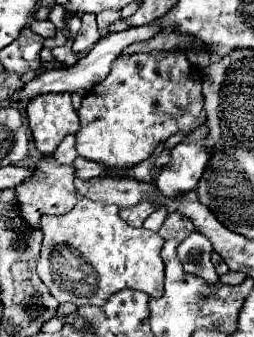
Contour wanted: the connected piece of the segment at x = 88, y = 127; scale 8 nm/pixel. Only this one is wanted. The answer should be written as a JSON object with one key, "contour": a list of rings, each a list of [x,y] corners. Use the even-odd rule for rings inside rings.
{"contour":[[[149,52],[149,54],[135,54],[135,56],[119,56],[111,66],[109,76],[97,84],[81,102],[77,110],[81,120],[81,130],[75,136],[77,154],[85,160],[97,162],[105,166],[107,172],[123,172],[147,160],[155,148],[165,142],[169,136],[177,132],[193,132],[199,124],[205,122],[205,108],[203,108],[203,94],[201,94],[201,78],[199,72],[187,62],[185,54],[171,54],[171,52]]]}

